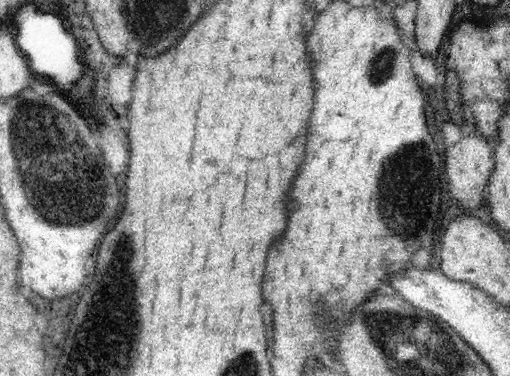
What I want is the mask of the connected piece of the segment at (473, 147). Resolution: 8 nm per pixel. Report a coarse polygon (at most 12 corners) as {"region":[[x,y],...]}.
{"region":[[472,115],[443,170],[453,200],[479,210],[494,170],[494,147]]}

